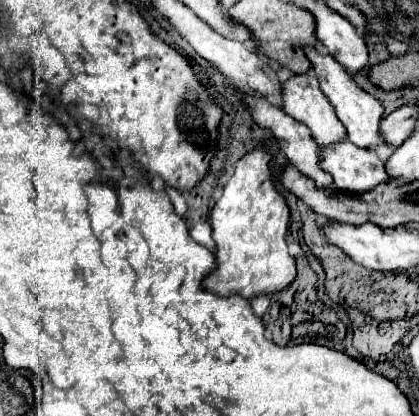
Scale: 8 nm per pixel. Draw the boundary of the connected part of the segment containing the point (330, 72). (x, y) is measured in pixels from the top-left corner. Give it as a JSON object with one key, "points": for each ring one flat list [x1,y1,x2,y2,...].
{"points":[[304,45,302,51,306,53,306,57,310,59,312,63,312,69,318,77,318,83,320,83,320,91,324,91,326,99,332,103,338,119,342,121,342,125,346,127,346,133,348,133,348,139,358,145,358,147,364,147,364,149,372,149,372,147,378,147,378,145,384,145,384,141,380,139,380,131,378,131,378,125,382,121,382,105,378,99,374,99,372,95,364,93,356,83,354,79,346,73,346,69,336,61,332,59,332,55,328,55,328,51,324,51,322,47,314,47,314,45]]}

